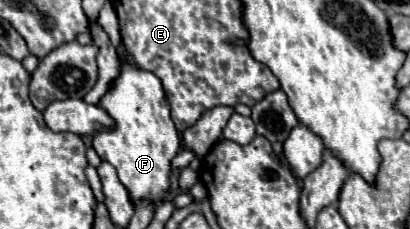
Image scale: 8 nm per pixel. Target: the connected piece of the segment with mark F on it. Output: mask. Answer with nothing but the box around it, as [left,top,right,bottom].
[92,61,180,205]

